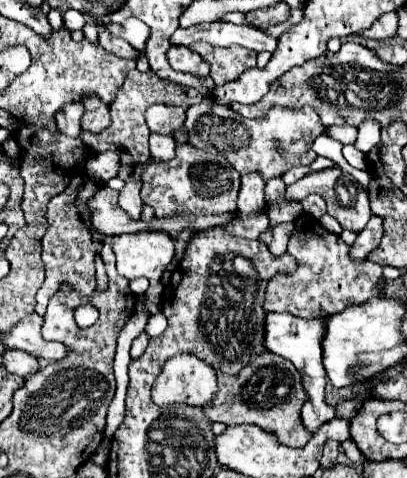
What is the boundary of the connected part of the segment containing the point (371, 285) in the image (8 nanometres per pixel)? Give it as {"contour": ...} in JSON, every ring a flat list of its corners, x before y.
{"contour":[[300,213,294,221,292,239,288,241,288,255,296,259,298,267,292,275,276,273,268,281,264,311,286,311,302,319,320,319,348,305,361,305,373,295,380,297,378,283,382,281,382,267,372,261,350,263,348,253,350,247,338,235,328,233,312,215]]}

